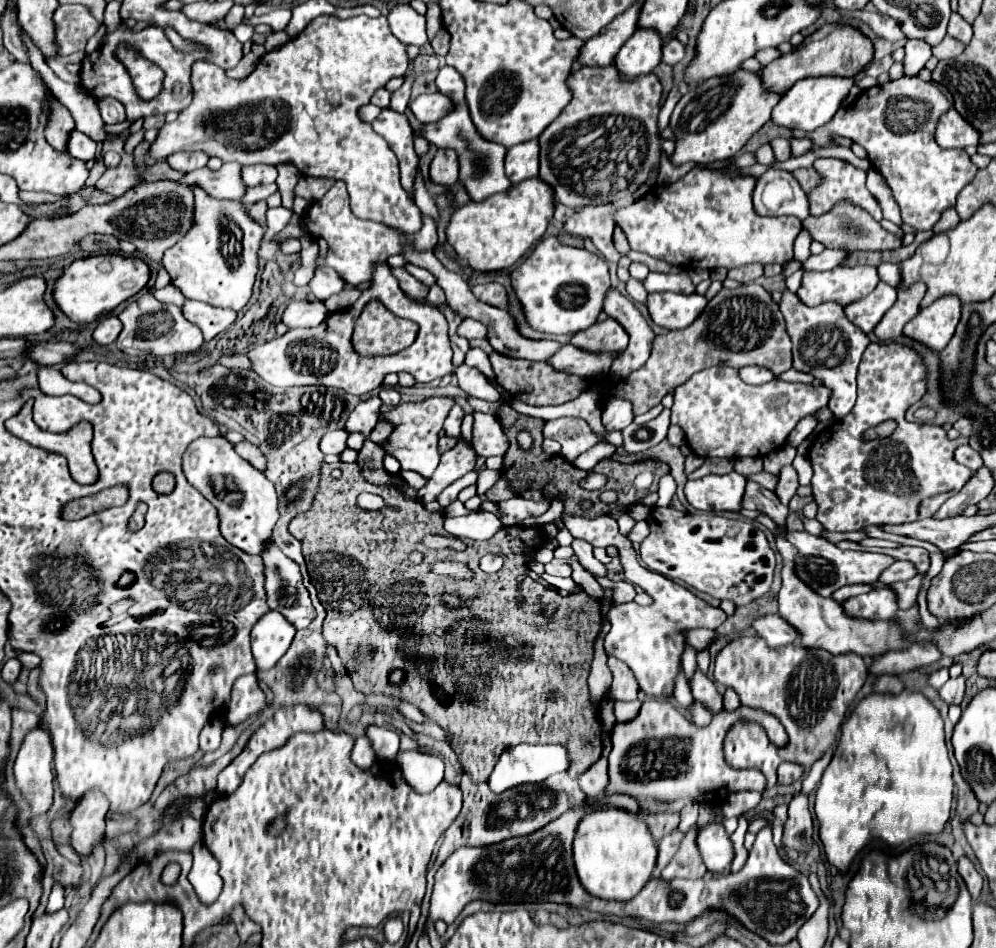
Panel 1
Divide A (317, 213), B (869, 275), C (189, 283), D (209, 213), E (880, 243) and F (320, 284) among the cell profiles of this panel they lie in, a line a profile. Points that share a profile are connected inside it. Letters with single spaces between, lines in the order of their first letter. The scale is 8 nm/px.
A
B
C D
E
F

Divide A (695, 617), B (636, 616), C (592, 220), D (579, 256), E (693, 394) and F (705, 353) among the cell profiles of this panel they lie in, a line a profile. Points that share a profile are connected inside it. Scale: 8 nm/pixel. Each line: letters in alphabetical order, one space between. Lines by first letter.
A B
C
D
E
F

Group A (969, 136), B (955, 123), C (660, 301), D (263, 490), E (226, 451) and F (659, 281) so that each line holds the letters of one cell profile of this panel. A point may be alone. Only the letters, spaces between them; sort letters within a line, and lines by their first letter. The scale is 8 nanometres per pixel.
A B
C
D E
F

